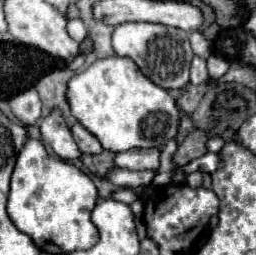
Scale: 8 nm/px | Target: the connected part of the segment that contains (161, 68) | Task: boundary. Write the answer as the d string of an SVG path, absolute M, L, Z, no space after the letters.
M121 23L113 31L113 49L119 57L131 57L145 77L165 89L181 89L189 81L189 67L193 51L189 45L189 35L175 27L165 27L159 23Z

